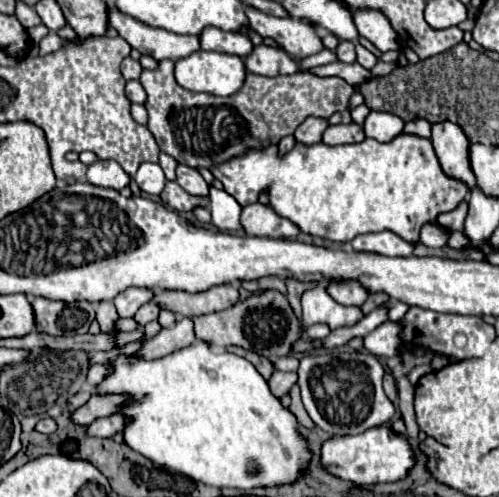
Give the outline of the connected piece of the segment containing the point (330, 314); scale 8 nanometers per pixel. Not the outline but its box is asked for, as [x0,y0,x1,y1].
[302,286,362,330]

